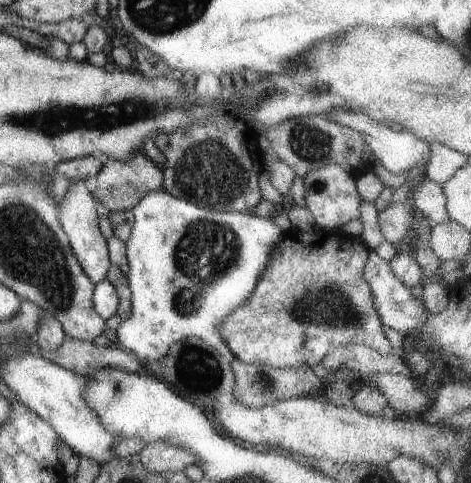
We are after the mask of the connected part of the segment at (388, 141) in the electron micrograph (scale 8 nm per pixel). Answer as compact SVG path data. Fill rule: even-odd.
M341 107L333 110L325 118L356 130L364 138L366 146L370 148L372 154L379 159L379 162L381 162L391 174L395 174L395 176L399 176L399 174L403 174L403 172L421 172L429 160L429 143L417 138L412 132L406 131L405 129L392 128L387 124L371 120L361 112L358 113Z

